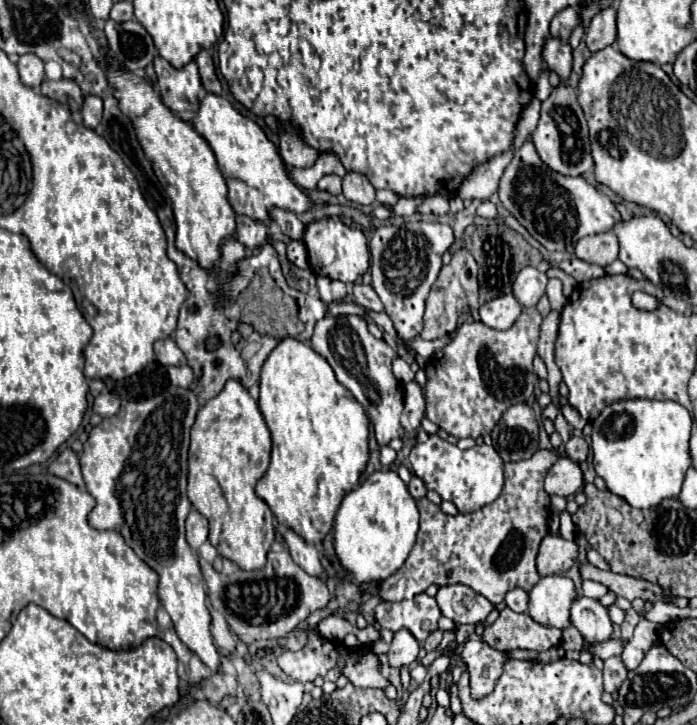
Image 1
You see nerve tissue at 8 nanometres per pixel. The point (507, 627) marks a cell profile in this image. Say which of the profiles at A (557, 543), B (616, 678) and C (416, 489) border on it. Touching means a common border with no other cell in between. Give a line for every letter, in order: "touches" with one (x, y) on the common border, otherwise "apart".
A: apart
B: apart
C: apart

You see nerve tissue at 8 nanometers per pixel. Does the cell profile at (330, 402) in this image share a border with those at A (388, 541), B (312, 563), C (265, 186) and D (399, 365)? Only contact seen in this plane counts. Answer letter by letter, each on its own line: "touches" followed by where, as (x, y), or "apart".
A: touches (341, 503)
B: touches (301, 536)
C: apart
D: apart

